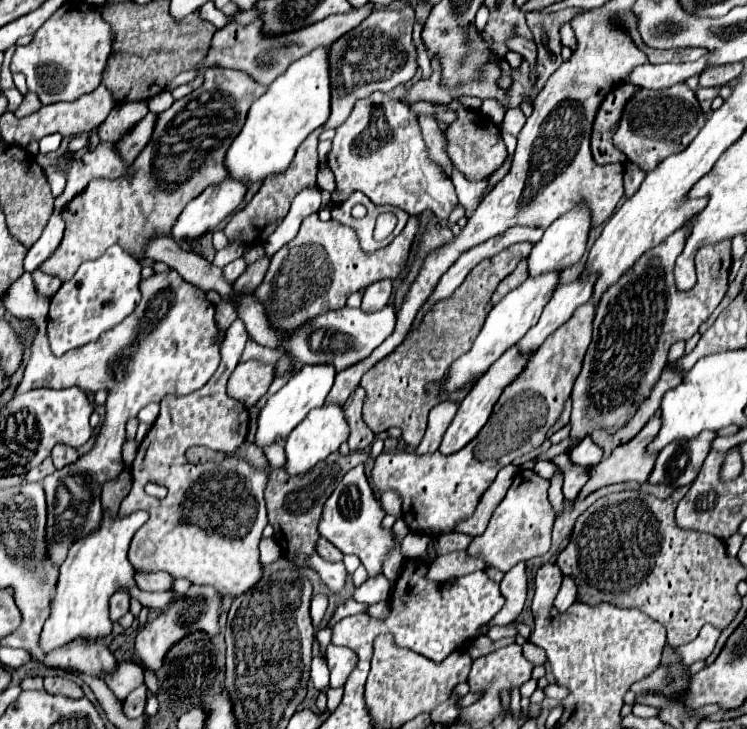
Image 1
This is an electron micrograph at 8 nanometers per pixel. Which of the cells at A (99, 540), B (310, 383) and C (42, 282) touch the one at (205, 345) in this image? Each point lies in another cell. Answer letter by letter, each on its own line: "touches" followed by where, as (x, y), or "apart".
A: touches (82, 537)
B: apart
C: touches (37, 290)

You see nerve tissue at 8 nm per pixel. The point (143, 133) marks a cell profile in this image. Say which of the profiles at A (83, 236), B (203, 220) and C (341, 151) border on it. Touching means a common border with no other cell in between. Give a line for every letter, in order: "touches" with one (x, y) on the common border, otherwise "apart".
A: touches (148, 141)
B: apart
C: apart

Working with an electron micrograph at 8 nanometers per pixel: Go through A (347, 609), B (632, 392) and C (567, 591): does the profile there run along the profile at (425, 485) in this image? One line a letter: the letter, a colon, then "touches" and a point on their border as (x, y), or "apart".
A: apart
B: touches (586, 351)
C: apart

